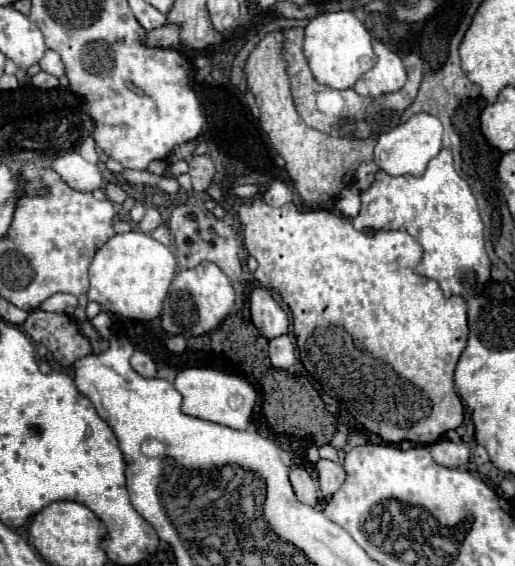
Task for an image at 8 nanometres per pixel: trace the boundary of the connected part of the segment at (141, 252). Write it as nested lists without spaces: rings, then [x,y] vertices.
[[[134,229],[124,235],[114,235],[90,263],[90,291],[88,299],[102,305],[102,309],[138,321],[156,319],[166,299],[168,287],[176,275],[176,259],[172,251]]]

